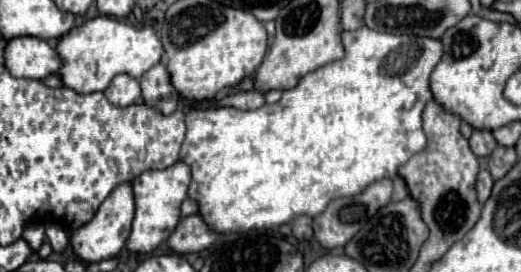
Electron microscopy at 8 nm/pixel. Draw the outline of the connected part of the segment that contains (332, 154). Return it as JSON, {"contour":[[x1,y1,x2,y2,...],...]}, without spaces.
{"contour":[[361,27,357,31,345,31,343,33,343,45,345,45,345,57,333,63,327,63,313,73,307,73,305,77,299,79,297,87,283,91,279,103,265,103,263,107,255,111,241,111,235,107,217,107,217,109,207,109,207,111,189,111,185,117,187,123,187,135,185,135,185,147,181,147,179,161,185,161,191,167,191,183,189,183,189,199,193,199,199,205,199,215,205,215,205,223,209,227,217,227,221,235,227,233,245,233,251,229,275,229,285,223,291,223,297,215,309,215,315,217,321,211,325,211,327,203,345,197,345,195,357,195,361,193,367,185,379,181,379,179,395,179,399,165,409,161,415,153,423,151,427,145,423,127,421,127,421,113,427,101,433,99,429,91,429,75,439,63,443,55,443,45,437,39,429,37,415,37,415,35,391,35,391,33,381,33,373,31,369,27]]}

